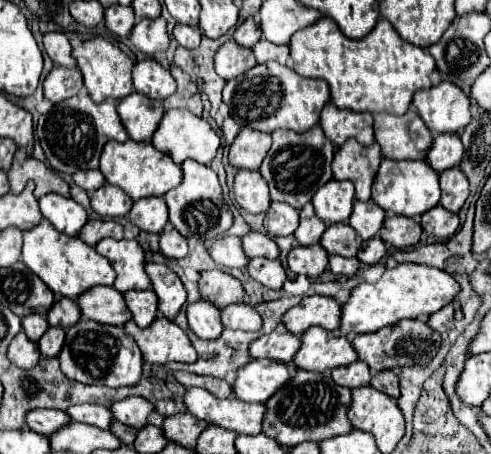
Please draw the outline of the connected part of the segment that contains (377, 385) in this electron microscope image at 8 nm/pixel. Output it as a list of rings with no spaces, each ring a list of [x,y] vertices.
[[[380,371],[372,377],[370,385],[382,393],[388,393],[390,397],[398,399],[400,397],[400,383],[398,383],[398,375],[394,371]]]

